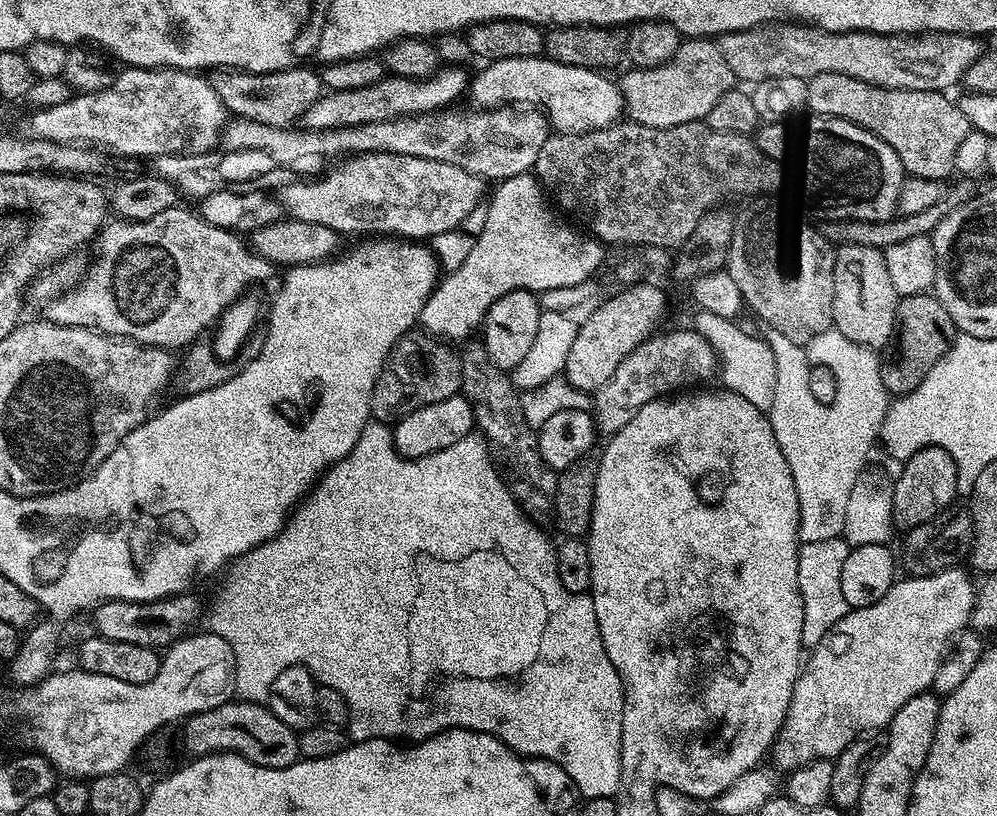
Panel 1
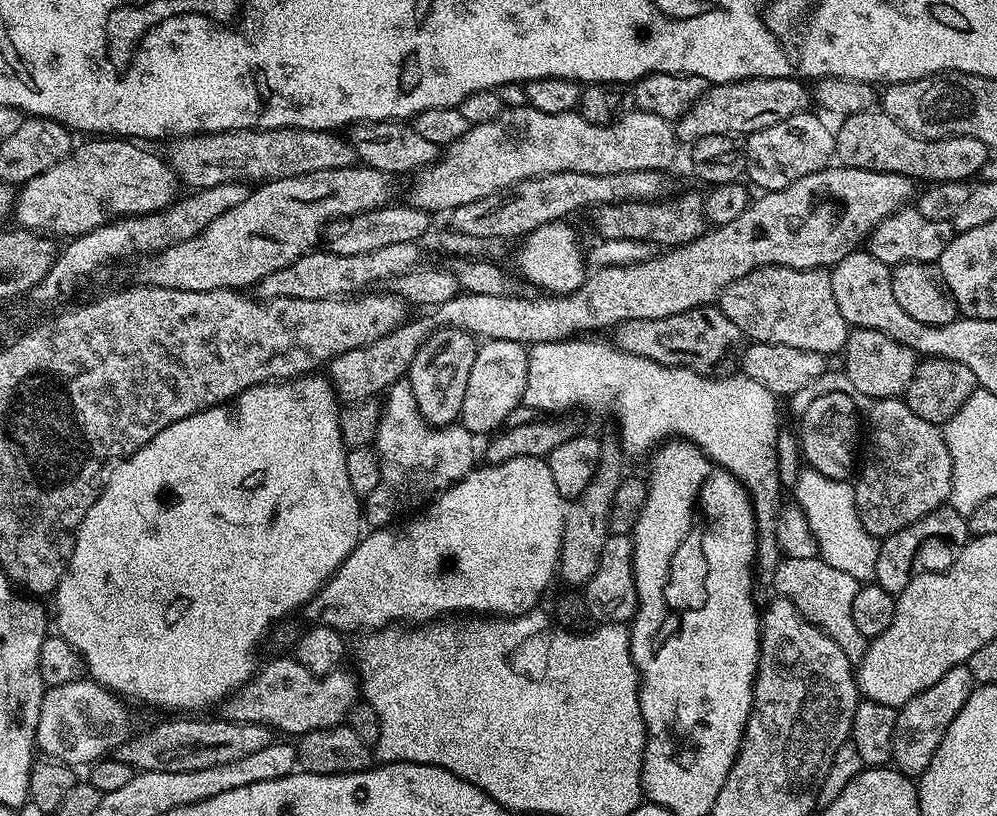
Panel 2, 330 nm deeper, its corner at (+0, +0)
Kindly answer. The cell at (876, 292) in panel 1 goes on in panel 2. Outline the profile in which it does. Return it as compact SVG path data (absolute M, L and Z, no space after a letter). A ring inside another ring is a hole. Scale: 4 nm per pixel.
M855 329L842 349L843 356L844 372L849 382L860 395L869 396L872 402L903 397L916 376L916 352L878 330Z

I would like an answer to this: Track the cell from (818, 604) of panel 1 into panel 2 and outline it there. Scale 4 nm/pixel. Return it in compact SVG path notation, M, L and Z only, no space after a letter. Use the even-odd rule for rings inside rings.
M819 555L814 558L790 558L784 556L777 563L774 573L774 587L779 595L789 600L811 624L823 630L846 654L846 658L859 662L868 649L869 641L858 631L854 623L854 594L858 594L861 581L850 578L843 570L836 570Z

